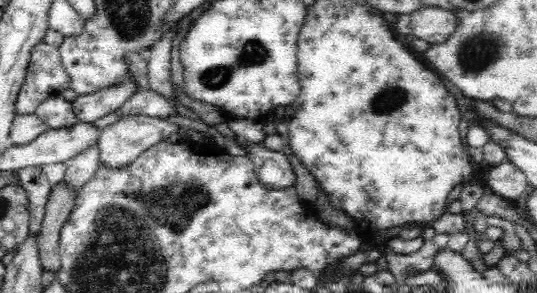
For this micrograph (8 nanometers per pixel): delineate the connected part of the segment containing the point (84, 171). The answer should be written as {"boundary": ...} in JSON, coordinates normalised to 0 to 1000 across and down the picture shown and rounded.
{"boundary":[[[181,498],[158,509],[134,546],[121,556],[121,604],[117,618],[140,659],[145,659],[175,604],[186,563]]]}

